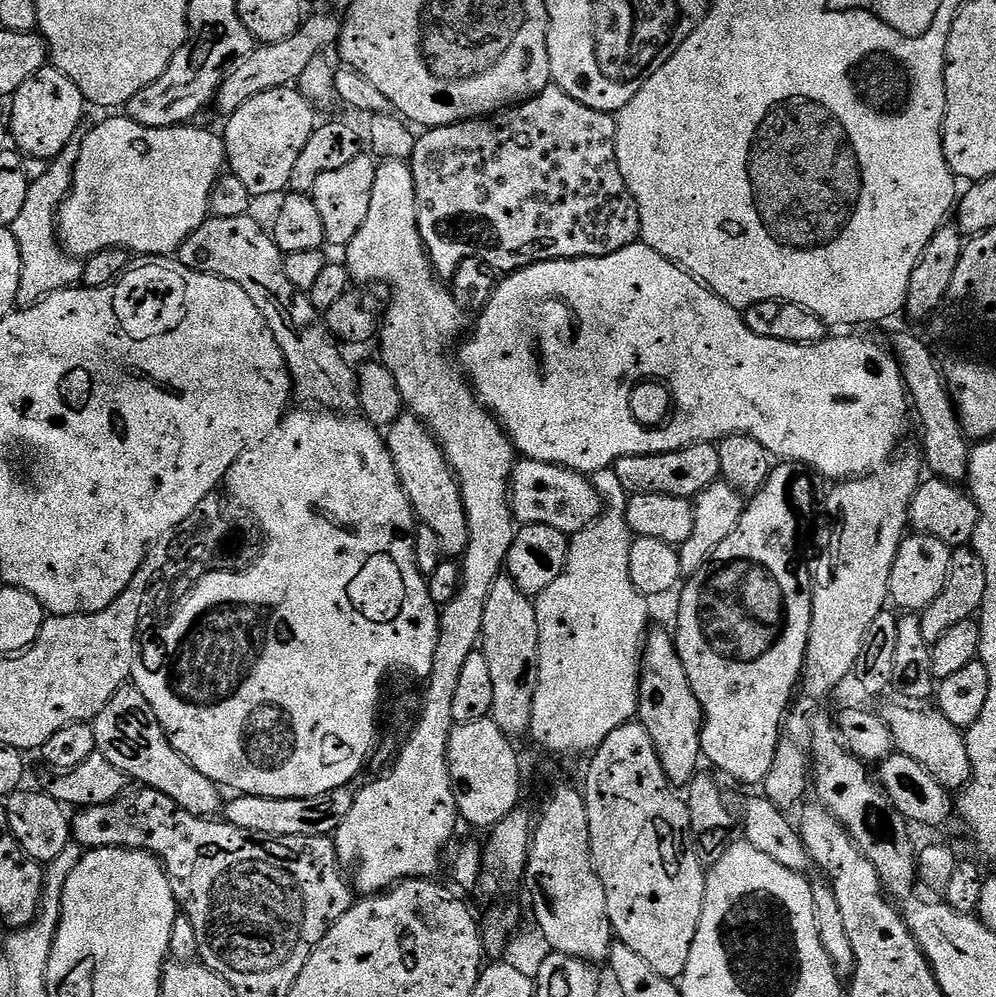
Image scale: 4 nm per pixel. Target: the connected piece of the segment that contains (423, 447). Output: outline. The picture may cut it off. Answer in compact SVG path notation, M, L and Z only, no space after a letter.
M402 414L386 429L386 443L388 452L392 455L394 470L406 498L412 503L417 521L434 530L434 535L438 537L438 546L442 546L445 557L463 557L468 545L466 510L462 506L456 473L448 465L448 459L444 457L432 431L418 417Z

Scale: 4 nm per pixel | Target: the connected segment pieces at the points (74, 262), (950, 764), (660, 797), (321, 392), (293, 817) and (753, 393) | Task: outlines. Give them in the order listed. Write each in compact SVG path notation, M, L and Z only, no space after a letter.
M73 142L60 151L60 155L47 165L40 177L28 185L26 202L18 218L10 226L22 254L22 282L18 282L16 308L33 308L52 292L79 285L84 278L84 265L75 256L69 256L60 246L56 234L58 209L72 189L72 172L76 169L79 143Z
M920 706L892 708L886 713L886 723L892 735L895 751L902 756L914 758L918 766L926 770L949 793L956 794L972 781L972 767L965 733L954 726L939 710L923 712Z
M639 722L618 726L618 730L614 730L614 734L607 736L591 753L589 760L592 761L584 776L582 795L586 818L590 818L592 869L602 882L602 890L606 890L606 910L615 939L630 946L638 958L650 965L654 974L679 981L690 958L690 946L694 946L694 934L698 934L706 894L706 868L696 857L685 797L681 793L679 796L676 793L679 791L669 784L662 762L658 762L654 744L650 742L650 734Z
M252 214L234 218L213 215L205 220L202 226L198 226L198 230L194 230L194 234L190 234L190 238L186 238L186 242L180 247L178 253L180 263L195 272L205 272L211 276L234 282L238 286L242 286L242 290L246 294L250 294L250 302L254 302L254 306L258 306L258 314L262 314L262 318L266 318L268 332L274 334L278 346L282 350L282 358L286 362L295 395L299 399L301 396L302 399L312 403L309 405L333 414L359 413L360 391L354 368L344 361L344 356L340 353L341 345L328 329L328 323L325 322L321 312L310 303L305 293L297 292L294 286L290 286L289 280L286 279L285 253L280 251L280 247L271 237L269 229L263 228L254 217L255 215Z
M351 787L335 788L326 794L318 794L310 798L262 798L261 796L233 795L232 801L225 803L222 816L225 821L242 830L254 830L267 836L326 836L331 837L346 822L346 814L350 814L350 806L354 806L356 792Z
M643 242L626 246L609 256L547 260L519 268L497 283L479 316L472 337L463 341L464 349L459 360L463 371L470 377L477 400L496 417L512 440L512 447L523 459L561 464L572 472L593 474L603 468L611 469L617 460L627 456L657 456L663 452L677 452L689 444L711 444L727 436L749 436L754 442L766 446L766 450L781 461L803 464L817 477L843 482L867 476L893 459L896 443L904 436L908 412L910 416L910 392L908 396L904 389L906 381L899 359L891 356L878 341L868 336L836 336L817 344L791 344L778 342L778 338L762 338L746 326L741 309L727 304L721 296L715 296L705 284L699 284L691 274Z

